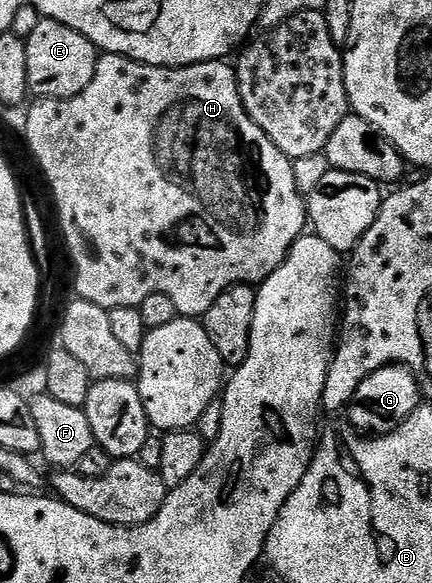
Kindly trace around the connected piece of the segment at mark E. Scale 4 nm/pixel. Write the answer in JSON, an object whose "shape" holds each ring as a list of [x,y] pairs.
{"shape":[[[41,17],[35,31],[25,39],[27,81],[37,99],[70,99],[82,95],[95,77],[99,52],[90,39],[54,19]]]}

